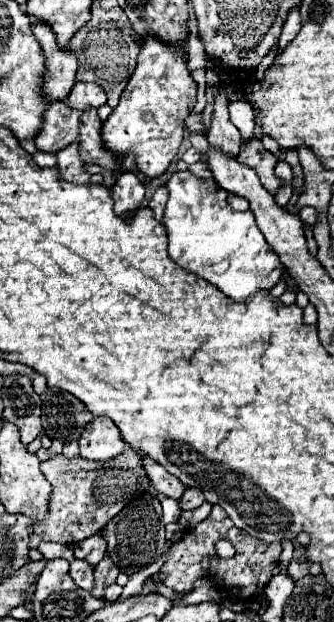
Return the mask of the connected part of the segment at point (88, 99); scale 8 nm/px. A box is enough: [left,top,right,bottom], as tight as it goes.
[65,81,107,111]

